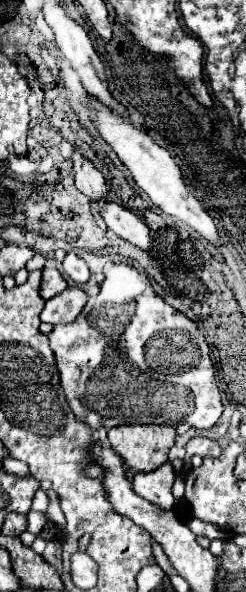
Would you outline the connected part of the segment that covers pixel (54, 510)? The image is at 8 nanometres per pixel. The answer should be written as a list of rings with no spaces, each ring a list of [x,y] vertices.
[[[50,489],[50,491],[46,491],[48,493],[48,497],[50,497],[50,505],[48,505],[48,511],[46,511],[46,515],[48,515],[48,519],[52,519],[56,525],[60,525],[60,529],[64,529],[64,515],[62,515],[62,509],[60,509],[60,499],[56,497],[56,493]]]

